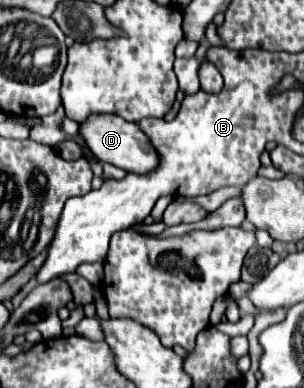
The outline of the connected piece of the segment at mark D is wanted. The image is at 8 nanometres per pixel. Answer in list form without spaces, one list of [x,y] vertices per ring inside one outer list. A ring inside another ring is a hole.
[[[90,115],[86,123],[80,123],[80,137],[86,141],[88,149],[102,163],[112,163],[124,171],[148,173],[158,165],[158,155],[150,145],[148,137],[140,131],[136,123],[130,123],[118,115]]]

